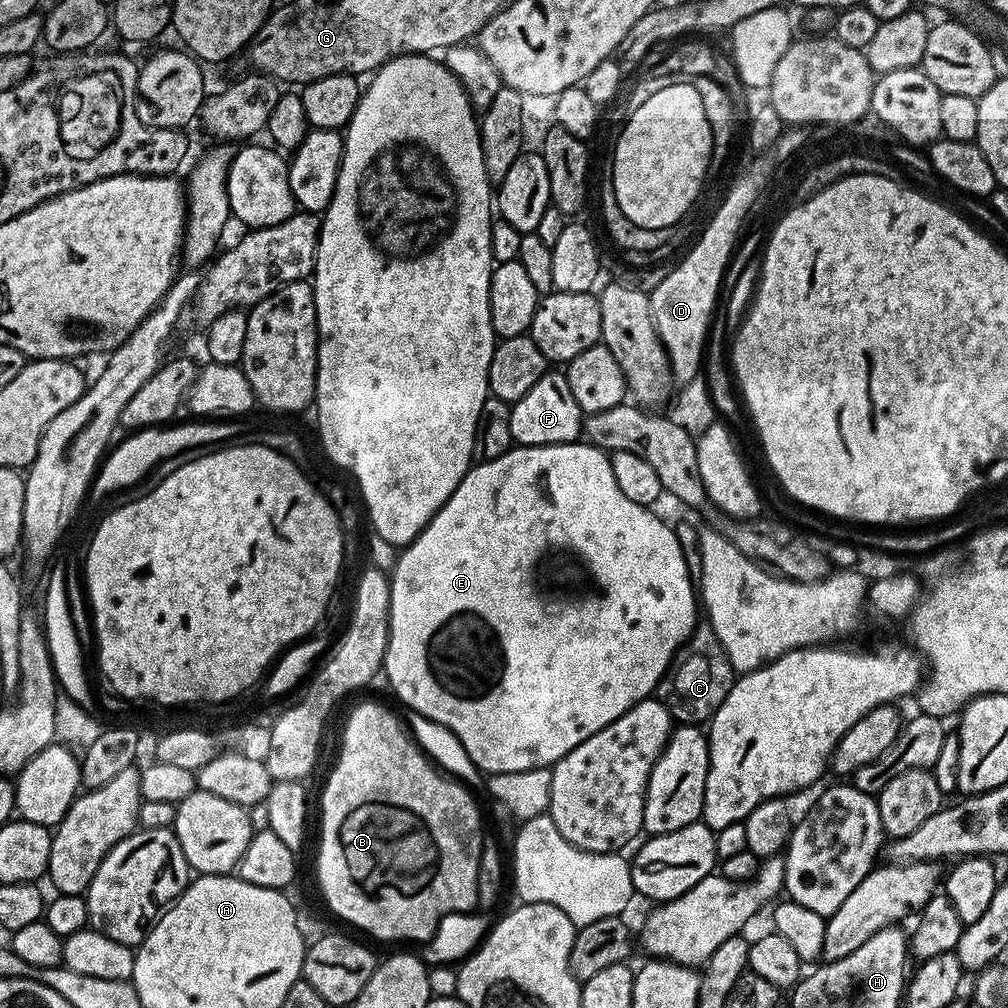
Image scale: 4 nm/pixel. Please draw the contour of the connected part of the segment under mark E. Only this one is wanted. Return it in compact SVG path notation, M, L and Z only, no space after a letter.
M591 442L530 446L529 448L514 446L510 451L498 458L473 463L467 474L462 478L458 490L454 490L454 494L450 494L450 498L444 503L442 510L438 510L438 514L434 514L434 518L430 523L420 531L418 538L414 538L414 542L410 542L397 555L396 565L390 572L390 634L388 635L388 645L384 655L383 679L388 679L393 694L405 704L404 708L407 711L425 715L431 722L446 726L446 730L453 731L458 741L462 742L462 746L466 748L466 752L469 754L471 761L474 762L474 766L480 768L482 773L493 776L494 774L514 774L518 770L551 768L566 754L570 754L570 750L574 750L574 746L582 746L582 742L586 742L586 738L590 738L590 734L598 734L598 730L602 730L602 726L610 726L610 722L622 718L622 714L626 714L626 710L630 710L638 702L649 699L655 693L661 680L663 680L668 667L672 665L672 659L676 656L676 651L684 645L684 641L688 639L688 635L691 634L693 628L697 627L698 592L694 587L693 573L690 571L686 558L682 554L682 546L678 546L676 529L671 523L668 525L662 517L655 516L652 511L651 507L638 502L630 502L630 498L626 498L626 494L622 494L622 489L618 487L618 482L614 478L609 453L605 452L603 448L596 447Z

